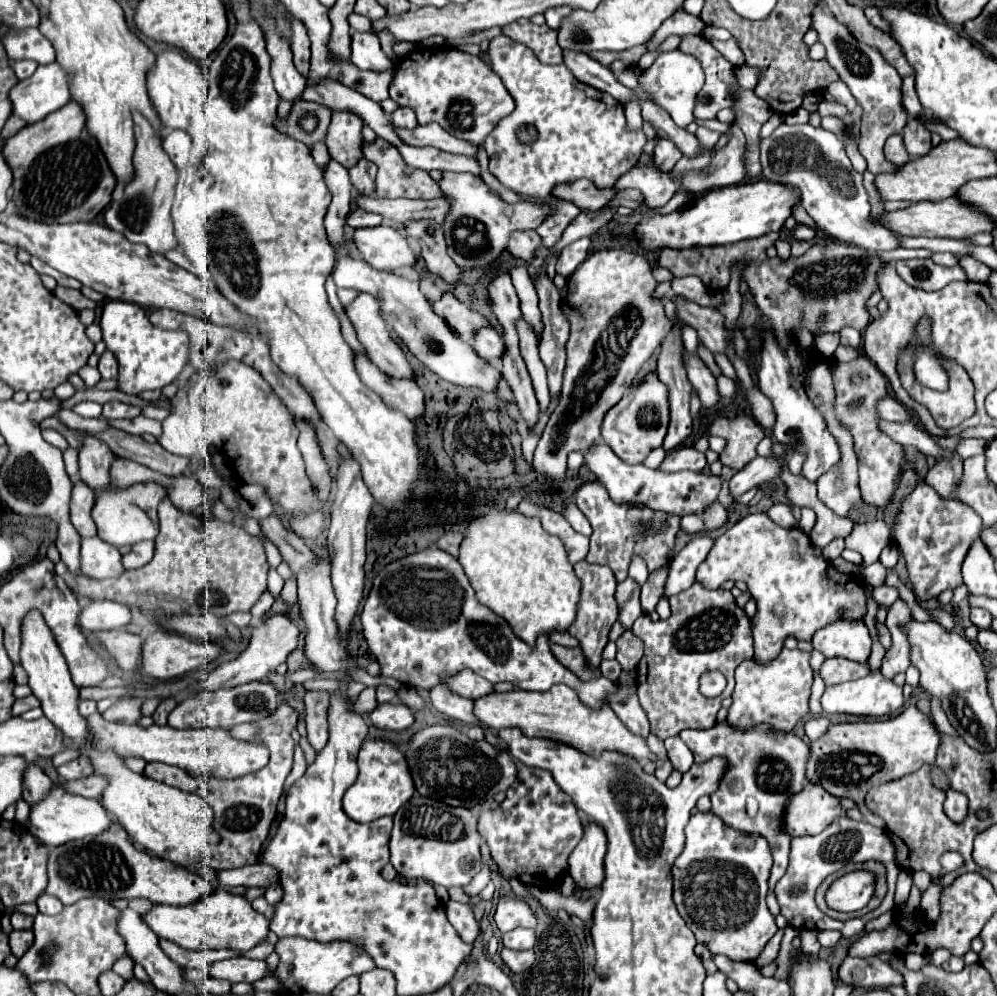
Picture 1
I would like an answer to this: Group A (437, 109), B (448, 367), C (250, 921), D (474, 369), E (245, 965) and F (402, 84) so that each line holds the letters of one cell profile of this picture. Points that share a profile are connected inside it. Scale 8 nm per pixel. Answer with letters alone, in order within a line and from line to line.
A F
B D
C
E

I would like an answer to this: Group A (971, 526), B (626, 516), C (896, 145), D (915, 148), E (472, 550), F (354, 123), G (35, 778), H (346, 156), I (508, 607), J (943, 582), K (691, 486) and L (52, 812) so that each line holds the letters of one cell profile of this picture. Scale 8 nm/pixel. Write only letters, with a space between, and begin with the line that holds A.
A J
B
C
D
E I
F H
G
K
L

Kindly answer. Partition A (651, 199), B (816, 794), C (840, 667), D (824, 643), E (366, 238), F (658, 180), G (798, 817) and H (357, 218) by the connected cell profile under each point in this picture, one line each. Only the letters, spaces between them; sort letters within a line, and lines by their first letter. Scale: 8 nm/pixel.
A F
B G
C
D
E
H

